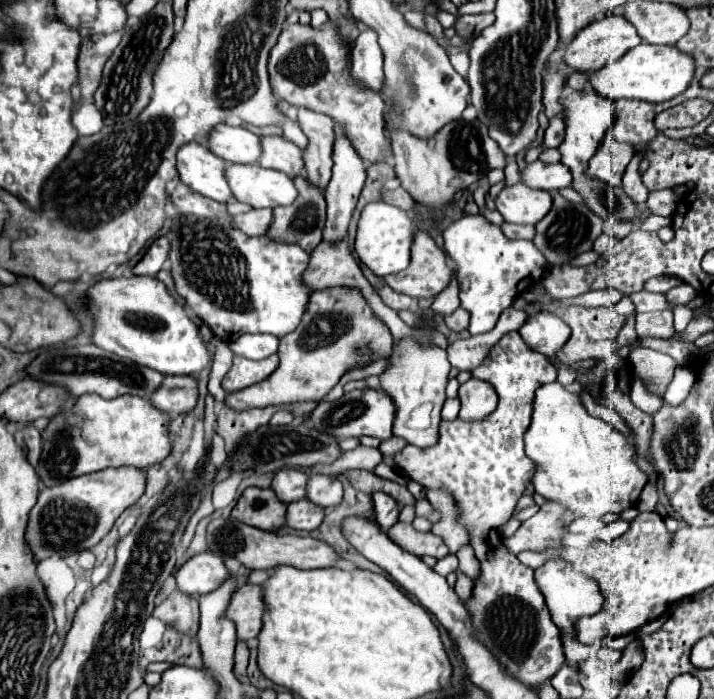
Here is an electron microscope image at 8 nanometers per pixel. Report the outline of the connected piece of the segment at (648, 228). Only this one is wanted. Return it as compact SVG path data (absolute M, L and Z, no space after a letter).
M648 216L646 222L642 222L642 226L638 230L644 232L656 232L662 226L670 226L670 218L662 218L662 216Z

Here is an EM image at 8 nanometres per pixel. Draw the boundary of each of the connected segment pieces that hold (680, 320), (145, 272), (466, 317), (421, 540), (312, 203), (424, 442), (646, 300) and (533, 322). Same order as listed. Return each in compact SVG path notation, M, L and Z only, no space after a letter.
M678 306L678 308L674 310L674 326L676 326L676 332L678 332L678 334L682 334L682 332L686 330L686 326L688 326L690 320L692 320L692 310L690 310L690 308Z
M160 236L148 248L144 258L132 268L132 274L136 274L136 276L156 276L164 268L166 260L168 260L168 252L170 252L170 242L168 242L168 238Z
M458 308L454 314L446 316L444 320L446 320L446 324L448 324L450 330L460 332L460 330L466 330L466 328L468 328L468 324L470 324L470 314L468 314L464 308Z
M396 522L390 532L390 540L394 540L398 546L402 546L406 552L412 552L416 556L430 554L434 558L444 558L448 554L448 546L444 544L442 536L436 536L432 532L418 532L408 522Z
M294 178L296 188L298 188L298 198L292 206L278 206L274 208L274 218L272 224L266 232L268 240L272 242L282 242L282 244L298 244L302 246L306 252L312 252L320 242L322 242L322 230L324 230L324 222L326 222L326 202L320 190L316 190L314 186L310 186L306 182L306 178Z
M412 338L394 344L394 354L390 358L390 368L380 376L380 388L394 400L394 436L404 438L408 444L418 448L428 448L438 442L440 410L446 400L444 388L448 384L448 352L442 348L422 348Z
M636 292L630 296L638 312L652 312L652 310L674 310L676 304L666 300L666 294L652 294L652 292Z
M548 310L530 316L518 332L532 350L542 352L546 356L554 356L570 336L568 324L564 324L560 316Z

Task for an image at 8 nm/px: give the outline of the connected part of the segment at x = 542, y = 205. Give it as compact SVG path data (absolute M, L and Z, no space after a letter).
M524 182L506 186L494 202L496 210L510 224L538 224L552 208L548 192L530 188Z

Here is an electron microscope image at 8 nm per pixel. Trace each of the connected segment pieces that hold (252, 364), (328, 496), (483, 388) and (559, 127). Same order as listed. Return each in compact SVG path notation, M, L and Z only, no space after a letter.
M273 354L260 361L249 360L248 358L242 358L242 356L234 356L234 364L228 370L228 374L224 376L222 388L226 392L244 390L244 388L248 388L248 386L268 378L270 372L273 372L278 364L279 358L277 354Z
M322 474L310 476L306 490L308 500L312 500L322 508L338 506L338 502L342 502L344 498L344 486L336 476L322 476Z
M474 378L460 386L458 398L462 402L458 418L464 422L484 420L484 416L488 416L496 408L496 392L492 390L492 386Z
M558 114L556 118L550 120L550 126L546 128L546 136L544 136L544 146L548 148L558 148L564 142L564 120Z

